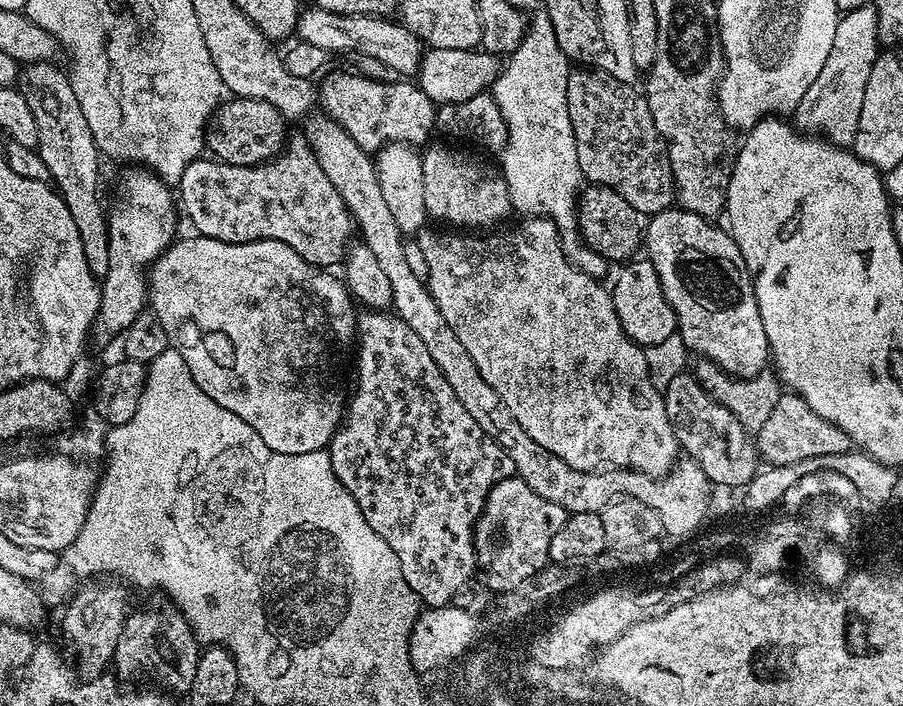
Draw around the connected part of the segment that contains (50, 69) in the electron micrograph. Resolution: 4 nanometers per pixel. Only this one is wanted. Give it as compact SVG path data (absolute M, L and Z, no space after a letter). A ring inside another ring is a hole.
M52 62L29 63L22 72L22 91L30 102L30 111L34 113L34 122L38 125L38 151L42 162L66 202L74 218L74 226L78 226L86 266L92 276L103 278L110 266L110 250L106 208L96 201L102 157L96 148L94 134L90 134L86 114L82 114L82 106L78 106L78 98L70 86L67 71L56 66Z

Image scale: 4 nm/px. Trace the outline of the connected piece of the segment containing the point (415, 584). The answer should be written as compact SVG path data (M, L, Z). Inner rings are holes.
M442 370L436 371L436 408L420 408L420 416L396 416L388 408L388 400L376 400L376 396L349 399L342 426L337 428L326 451L338 482L358 502L358 510L370 522L374 534L398 554L402 578L406 578L417 601L432 608L451 605L468 579L478 572L477 537L472 536L472 531L477 531L484 499L495 484L515 476L516 467L510 462L510 454L470 418L466 406L450 390Z

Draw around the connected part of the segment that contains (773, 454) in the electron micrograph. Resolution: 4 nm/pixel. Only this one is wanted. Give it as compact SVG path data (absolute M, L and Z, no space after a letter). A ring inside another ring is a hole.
M785 391L770 413L770 418L762 425L762 430L755 433L754 443L756 451L761 457L764 456L773 468L785 468L791 464L807 465L814 458L826 458L827 456L841 457L853 451L854 445L851 438L842 434L838 426L826 422L795 392Z

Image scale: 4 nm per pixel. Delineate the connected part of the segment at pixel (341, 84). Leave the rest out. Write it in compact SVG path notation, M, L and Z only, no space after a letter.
M332 72L321 84L318 84L318 104L319 107L324 107L321 109L331 116L340 127L348 131L350 138L357 146L369 154L376 154L389 144L424 146L429 143L428 135L436 128L437 105L415 83L396 82L400 84L390 84L391 82L387 79L368 79L359 74L346 72Z

